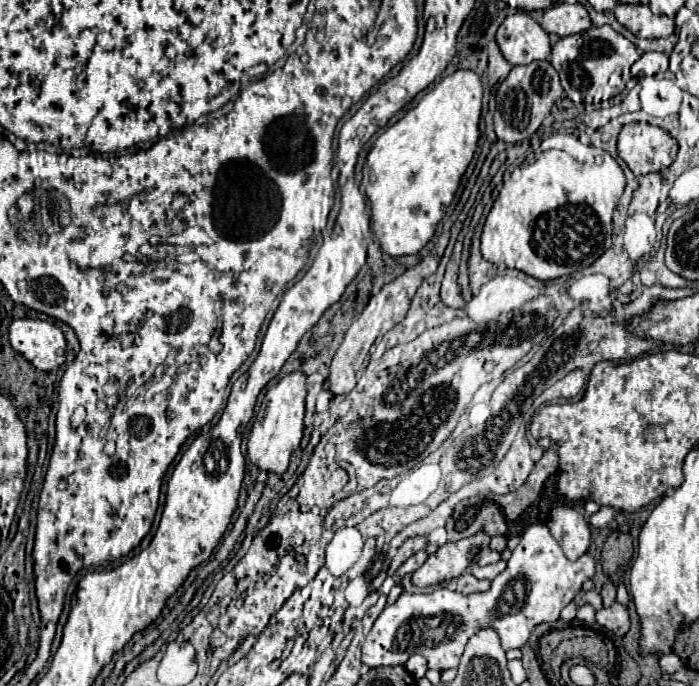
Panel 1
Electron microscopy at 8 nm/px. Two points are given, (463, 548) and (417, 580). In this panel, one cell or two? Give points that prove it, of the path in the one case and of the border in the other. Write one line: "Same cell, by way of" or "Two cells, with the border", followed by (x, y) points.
Same cell, by way of (431, 573)

